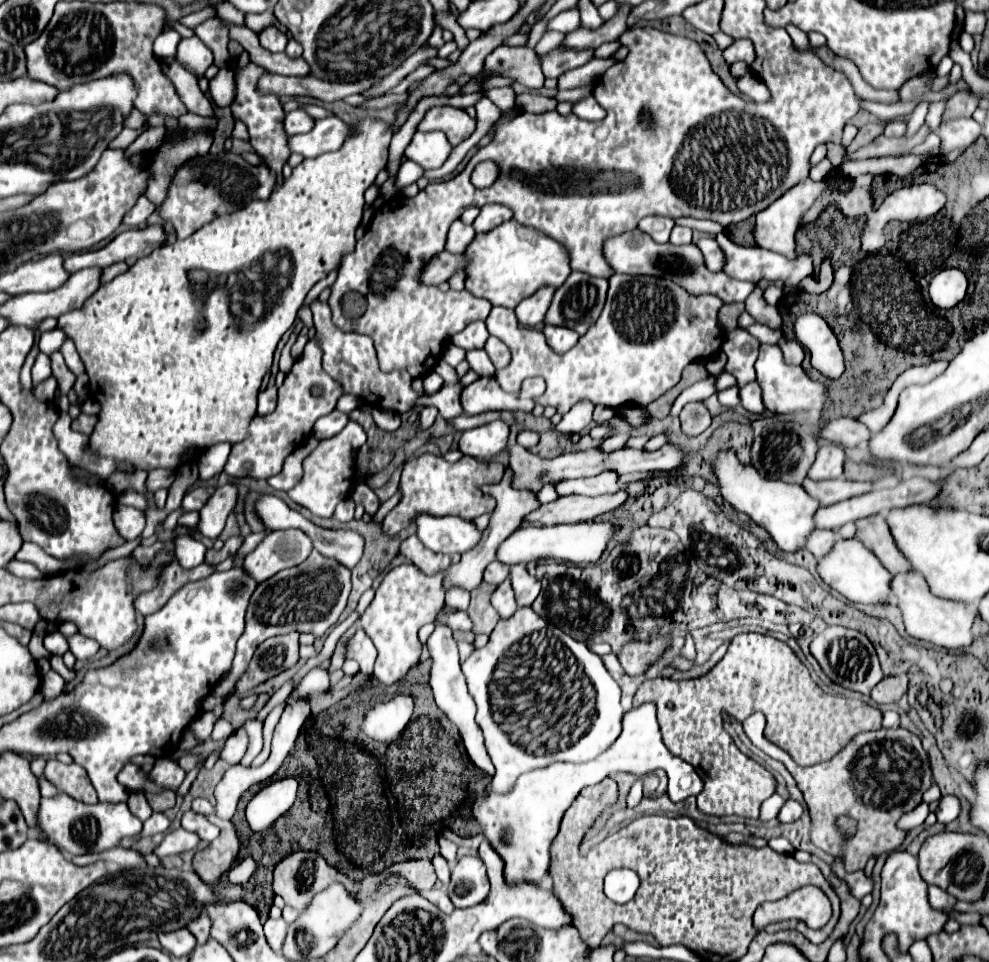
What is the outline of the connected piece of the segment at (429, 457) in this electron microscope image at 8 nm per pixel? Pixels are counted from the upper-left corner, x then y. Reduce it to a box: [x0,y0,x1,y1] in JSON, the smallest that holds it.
[382,454,506,536]

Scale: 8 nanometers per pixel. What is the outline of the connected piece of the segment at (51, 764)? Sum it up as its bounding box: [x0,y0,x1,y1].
[44,760,98,804]

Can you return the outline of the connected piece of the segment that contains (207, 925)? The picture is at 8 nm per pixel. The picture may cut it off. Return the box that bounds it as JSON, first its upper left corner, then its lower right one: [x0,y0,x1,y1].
[188,916,212,944]

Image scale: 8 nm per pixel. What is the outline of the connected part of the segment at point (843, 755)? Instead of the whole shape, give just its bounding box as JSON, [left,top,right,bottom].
[742,714,932,872]

